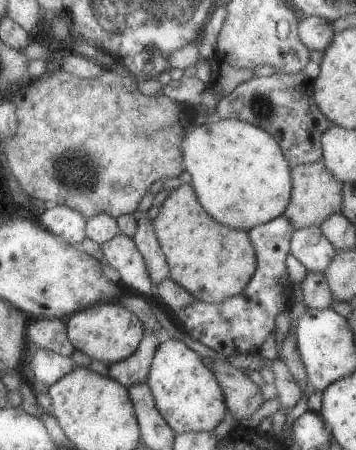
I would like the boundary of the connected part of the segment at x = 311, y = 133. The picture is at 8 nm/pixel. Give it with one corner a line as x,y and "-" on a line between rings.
277,71
267,77
252,77
239,84
230,94
222,96
215,108
215,118
240,119
263,128
276,139
290,164
313,163
322,159
321,136
332,126
316,104
314,91
315,82
305,72
292,74

